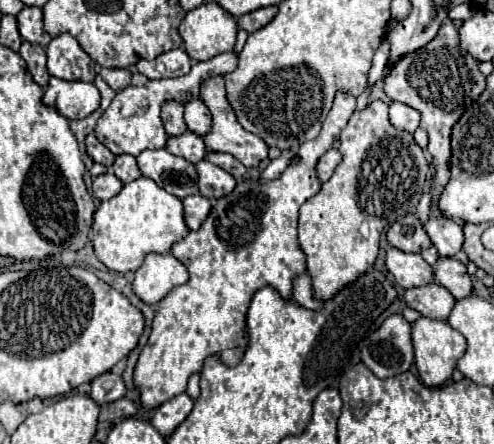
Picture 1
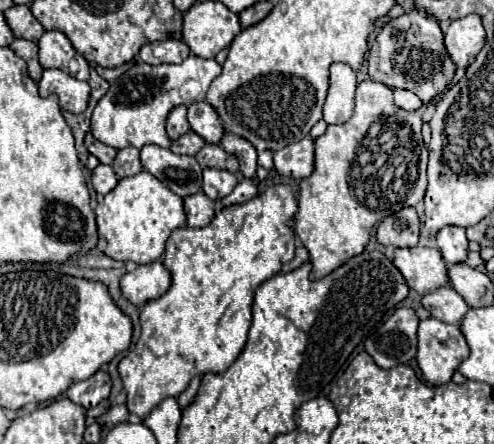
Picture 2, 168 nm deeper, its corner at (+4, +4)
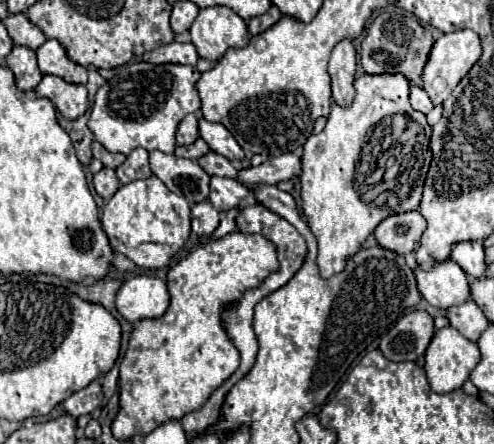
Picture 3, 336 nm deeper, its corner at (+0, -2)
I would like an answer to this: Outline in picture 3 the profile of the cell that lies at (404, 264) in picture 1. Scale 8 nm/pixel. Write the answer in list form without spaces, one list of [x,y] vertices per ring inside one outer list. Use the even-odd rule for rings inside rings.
[[[451,258],[437,262],[431,270],[415,266],[413,272],[421,296],[431,306],[449,308],[469,300],[469,278]]]

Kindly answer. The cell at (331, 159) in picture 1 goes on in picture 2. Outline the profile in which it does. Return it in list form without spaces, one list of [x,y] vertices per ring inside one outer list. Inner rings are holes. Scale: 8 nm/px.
[[[303,138],[273,154],[273,168],[285,178],[307,178],[313,172],[313,140]]]

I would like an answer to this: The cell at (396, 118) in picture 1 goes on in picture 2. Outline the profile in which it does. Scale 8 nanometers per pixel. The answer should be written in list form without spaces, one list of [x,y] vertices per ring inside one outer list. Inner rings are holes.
[[[393,90],[393,96],[395,96],[395,104],[399,108],[403,108],[403,110],[409,110],[409,112],[417,110],[423,104],[419,100],[419,96],[413,94],[413,92],[409,92],[409,90]]]

